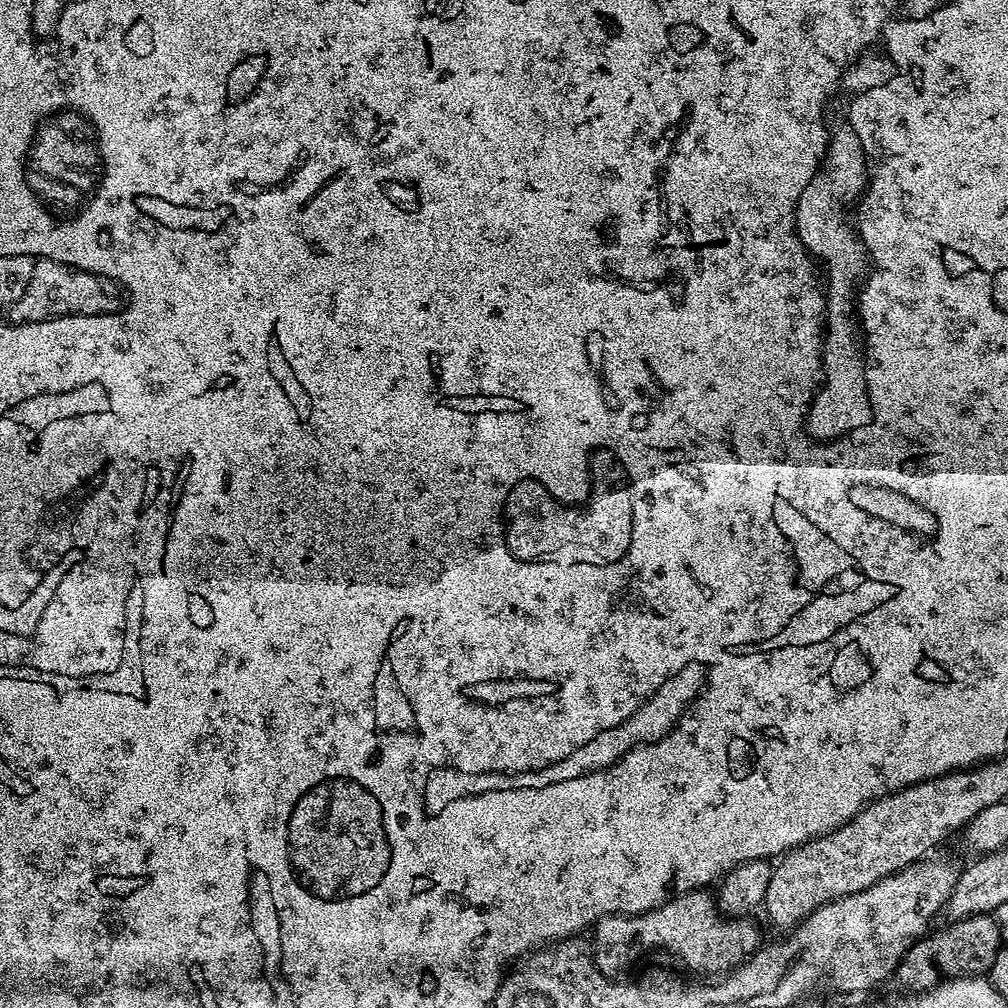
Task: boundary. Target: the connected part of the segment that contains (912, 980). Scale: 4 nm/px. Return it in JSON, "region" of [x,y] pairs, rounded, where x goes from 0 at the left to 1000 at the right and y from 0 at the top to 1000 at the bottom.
{"region":[[[987,908],[959,909],[957,913],[945,913],[939,919],[941,921],[937,921],[934,925],[926,924],[902,940],[887,965],[888,975],[897,979],[894,981],[905,986],[920,984],[938,970],[983,965],[986,950],[994,939]]]}

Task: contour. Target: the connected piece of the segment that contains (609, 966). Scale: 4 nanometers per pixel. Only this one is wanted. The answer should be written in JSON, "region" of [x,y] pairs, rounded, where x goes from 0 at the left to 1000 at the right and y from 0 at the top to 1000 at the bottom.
{"region":[[[702,883],[676,885],[654,897],[649,903],[635,905],[632,909],[596,909],[586,926],[585,943],[591,961],[599,968],[615,970],[626,956],[631,956],[638,950],[639,944],[647,944],[650,940],[660,940],[667,948],[672,948],[687,964],[699,964],[699,969],[710,970],[721,966],[732,956],[738,955],[751,940],[755,939],[754,921],[746,911],[719,911]]]}

